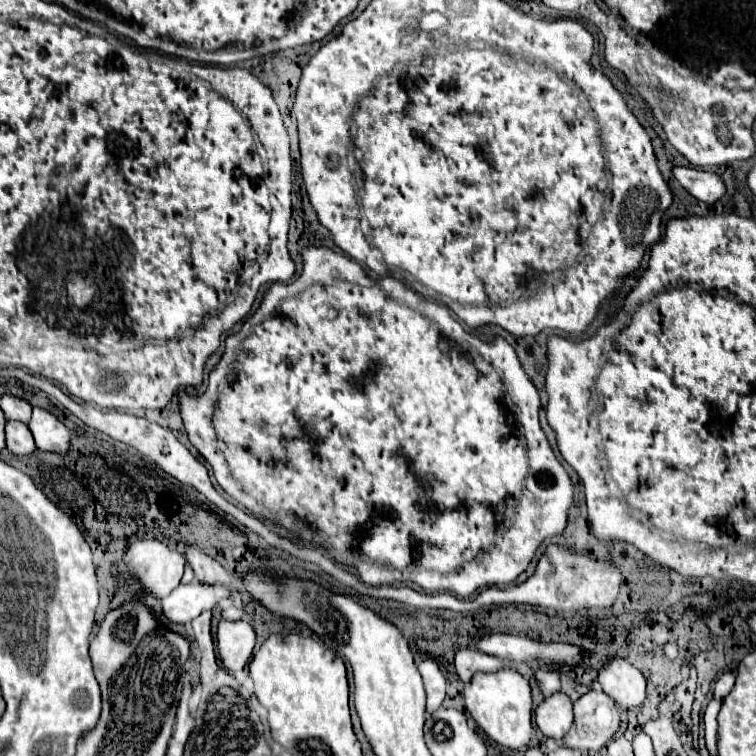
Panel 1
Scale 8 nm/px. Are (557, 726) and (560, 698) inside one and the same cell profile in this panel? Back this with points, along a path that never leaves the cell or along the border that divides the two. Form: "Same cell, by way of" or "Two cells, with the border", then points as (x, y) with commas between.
Same cell, by way of (560, 712)

